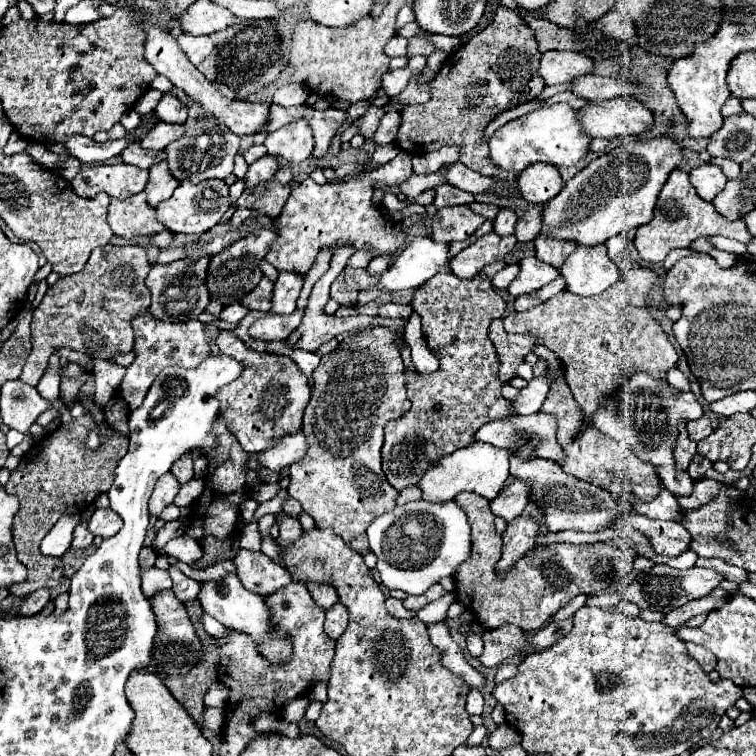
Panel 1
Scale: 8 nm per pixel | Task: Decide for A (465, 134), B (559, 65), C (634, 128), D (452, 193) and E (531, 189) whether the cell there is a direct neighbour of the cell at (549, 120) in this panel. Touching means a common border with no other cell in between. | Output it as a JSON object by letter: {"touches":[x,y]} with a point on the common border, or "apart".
{"A":{"touches":[495,163]},"B":"apart","C":{"touches":[582,126]},"D":"apart","E":{"touches":[538,162]}}

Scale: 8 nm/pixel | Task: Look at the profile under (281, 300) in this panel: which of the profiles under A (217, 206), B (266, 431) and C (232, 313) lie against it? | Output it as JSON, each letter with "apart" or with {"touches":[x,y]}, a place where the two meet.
{"A":"apart","B":"apart","C":"apart"}

